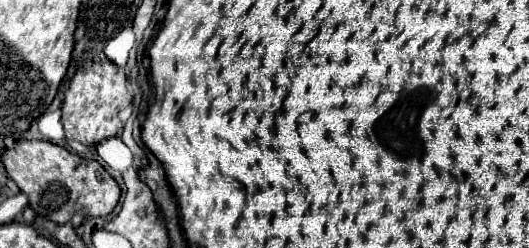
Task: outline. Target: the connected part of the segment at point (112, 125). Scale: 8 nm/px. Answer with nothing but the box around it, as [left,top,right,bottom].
[62,53,134,145]

